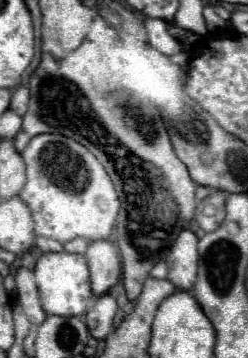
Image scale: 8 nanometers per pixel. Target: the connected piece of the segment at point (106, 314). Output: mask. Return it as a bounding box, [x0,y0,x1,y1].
[86,294,118,340]

